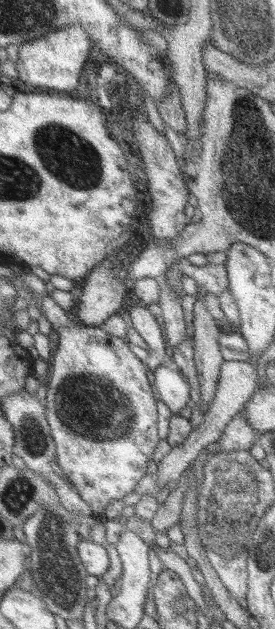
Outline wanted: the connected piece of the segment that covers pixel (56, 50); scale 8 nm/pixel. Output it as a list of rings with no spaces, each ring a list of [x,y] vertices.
[[[69,24],[65,28],[27,41],[19,46],[19,58],[16,61],[18,79],[29,86],[69,92],[78,86],[79,76],[92,46],[87,32],[79,24]]]

